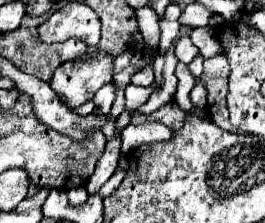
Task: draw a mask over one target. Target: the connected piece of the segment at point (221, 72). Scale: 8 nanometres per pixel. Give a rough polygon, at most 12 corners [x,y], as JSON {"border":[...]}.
{"border":[[224,53],[206,59],[202,85],[210,119],[228,131],[230,65]]}

